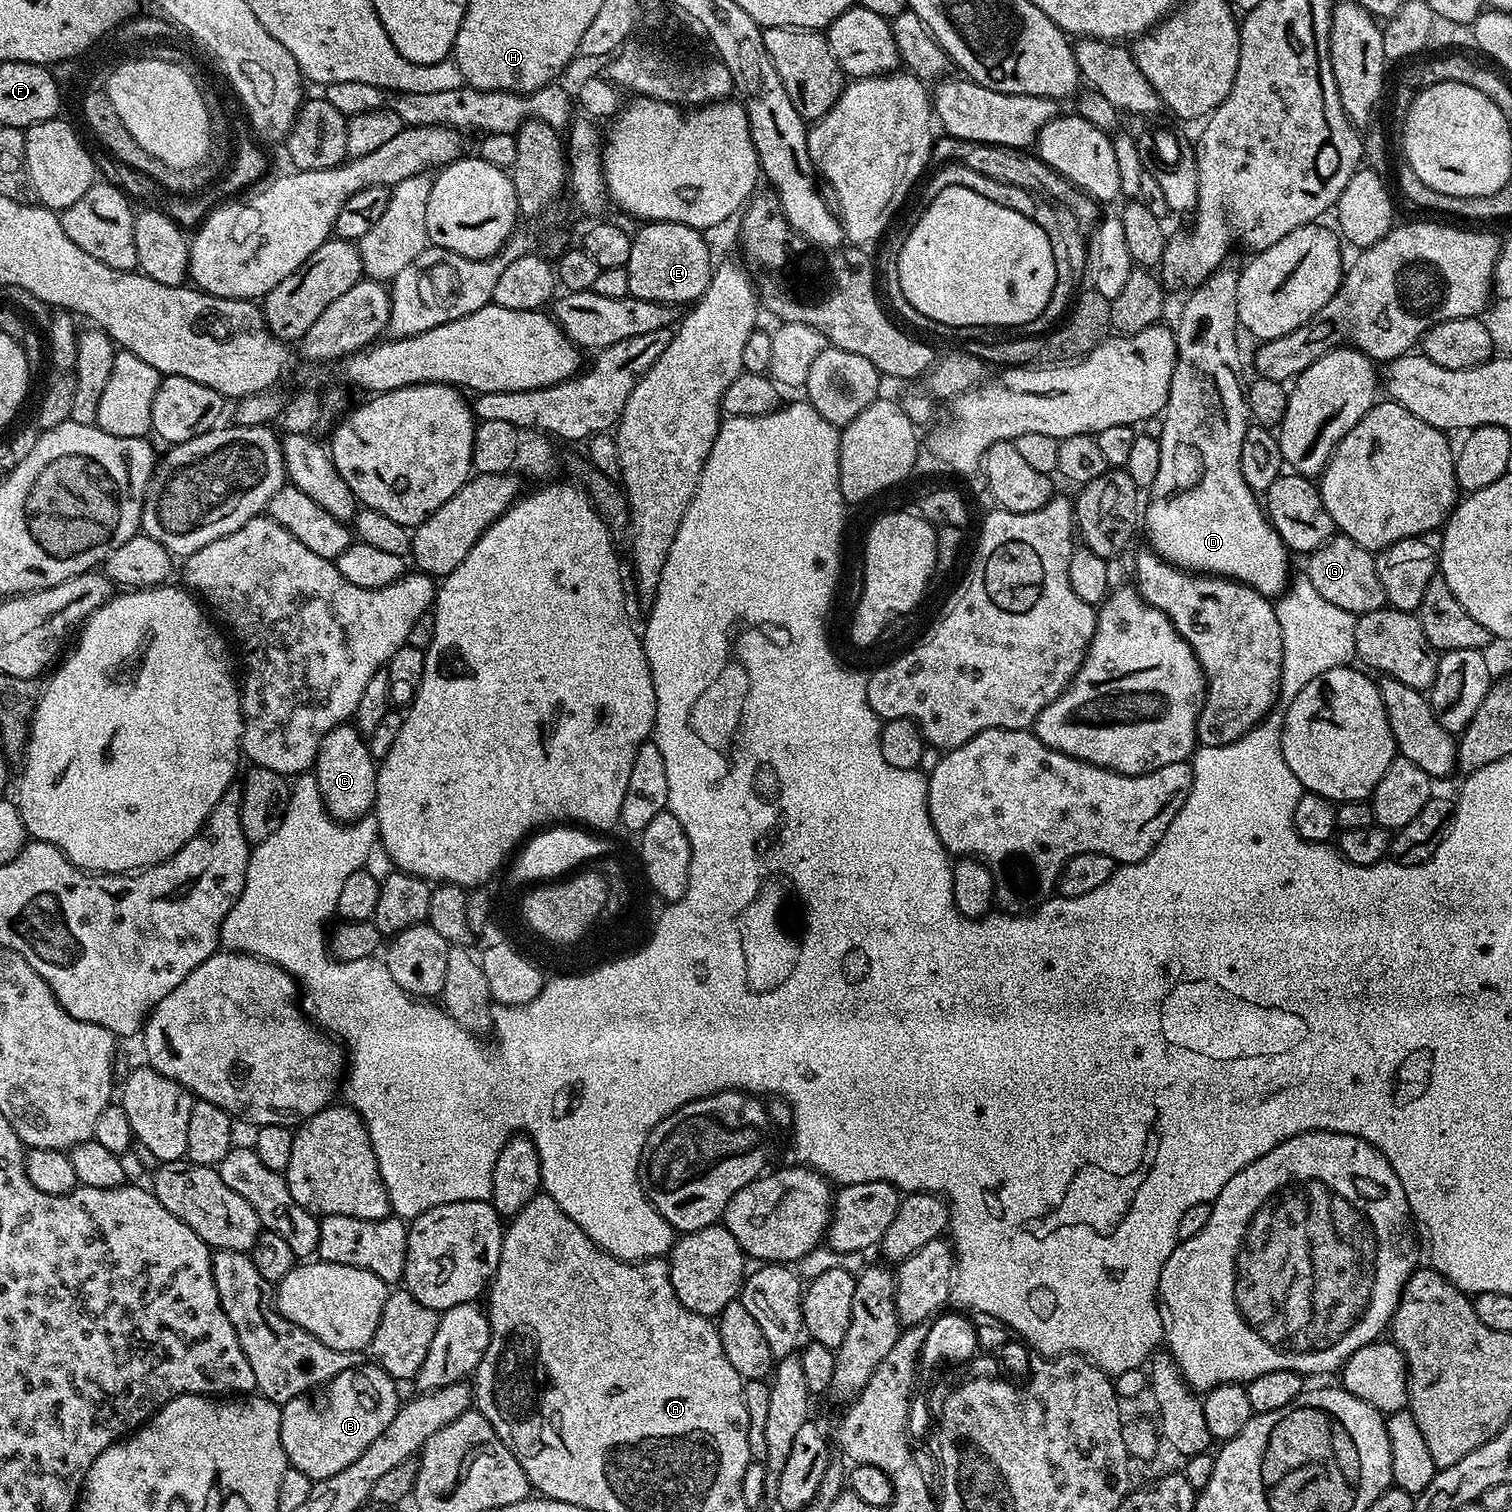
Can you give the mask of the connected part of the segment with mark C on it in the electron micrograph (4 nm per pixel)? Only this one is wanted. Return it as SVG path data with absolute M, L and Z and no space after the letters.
M351 723L340 724L318 746L314 765L314 775L318 790L328 813L341 822L360 820L369 815L376 803L376 769L377 761L373 760L368 749L367 739Z

